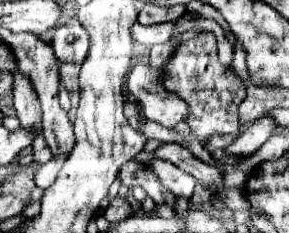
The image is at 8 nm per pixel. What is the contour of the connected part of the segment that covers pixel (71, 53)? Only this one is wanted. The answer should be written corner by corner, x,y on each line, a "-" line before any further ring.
76,18
73,22
66,22
55,28
51,44
55,48
59,62
71,62
81,66
83,58
87,58
87,50
89,50
87,30

